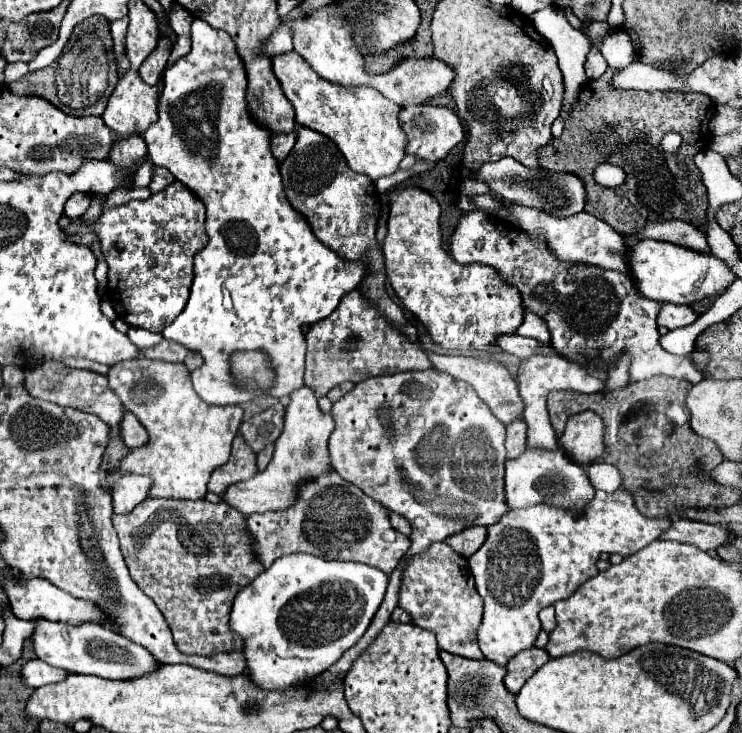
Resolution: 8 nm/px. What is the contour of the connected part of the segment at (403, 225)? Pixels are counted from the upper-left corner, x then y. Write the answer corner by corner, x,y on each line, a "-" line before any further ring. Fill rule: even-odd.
396,188
390,192
390,216
388,216
388,234
382,242
382,252
386,256
386,274
388,282
394,288
400,302
428,328
430,336
444,348
488,348
496,342
500,334
514,334
524,320
522,298
518,290
508,286
500,274
482,264
462,266
454,262
442,250
440,234
440,206
436,198
420,188

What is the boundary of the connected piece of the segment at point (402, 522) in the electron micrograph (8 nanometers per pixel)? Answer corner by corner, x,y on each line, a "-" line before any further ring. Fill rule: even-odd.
388,512
390,514
390,522
392,522
392,526
400,532
400,534
404,534
404,536
410,536
410,532
412,532
412,528
410,528
410,524
408,524
408,520
406,518
402,518
400,514
396,514
396,512

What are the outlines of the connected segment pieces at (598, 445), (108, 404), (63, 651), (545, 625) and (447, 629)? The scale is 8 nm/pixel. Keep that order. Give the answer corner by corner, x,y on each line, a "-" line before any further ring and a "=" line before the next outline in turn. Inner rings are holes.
580,412
570,416
566,422
564,436
560,438
560,446
570,458
574,458
582,466
590,466
598,458
606,454
604,444
604,420
596,412
=
46,360
46,362
40,362
26,372
26,388
32,396
36,396
40,400
48,400
48,402
54,402
54,404
60,404
60,406
70,406
70,408
76,408
76,410
82,410
82,412
96,414
110,426
110,444
106,448
108,462
102,464
104,470
112,470
118,464
118,460
126,454
128,446
124,446
120,436
118,436
118,422
124,414
124,406
118,400
118,396
108,388
106,376
94,374
90,370
70,368
70,366
64,366
62,362
=
30,620
30,622
34,624
34,636
30,640
34,644
36,656
48,662
50,666
62,668
66,672
94,674
110,680
122,680
122,678
142,676
158,666
158,662
152,658
152,654
146,648
122,638
114,630
106,628
104,624
70,626
52,620
=
548,606
540,612
540,622
542,622
542,630
546,632
552,632
554,626
556,626
556,620
554,620
554,606
=
436,542
426,552
414,556
402,576
398,606
412,616
414,624
432,630
442,650
474,660
484,658
476,638
482,622
482,598
474,588
472,574
468,572
468,560
448,544

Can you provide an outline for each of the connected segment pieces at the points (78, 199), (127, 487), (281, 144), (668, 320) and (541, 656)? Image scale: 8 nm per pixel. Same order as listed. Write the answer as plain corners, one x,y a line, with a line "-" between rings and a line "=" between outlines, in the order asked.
74,194
74,196
68,198
68,202
64,206
64,212
72,220
78,220
88,210
88,206
90,206
90,196
86,196
86,194
=
126,474
120,482
114,484
112,488
112,504
114,504
114,512
116,514
126,514
130,512
136,504
140,504
148,490
150,490
152,480
146,476
132,476
=
290,132
290,134
274,134
272,136
272,154
274,154
274,158
278,162
282,162
290,154
294,142
296,142
296,132
=
670,302
660,304
658,326
666,326
668,330
676,330
676,328
692,324
694,320
698,320
698,312
694,312
692,306
678,306
678,304
670,304
=
530,648
518,652
514,658
508,660
506,664
506,678
504,684
512,694
518,694
520,688
526,684
526,680
542,668
550,660
548,652
544,648

